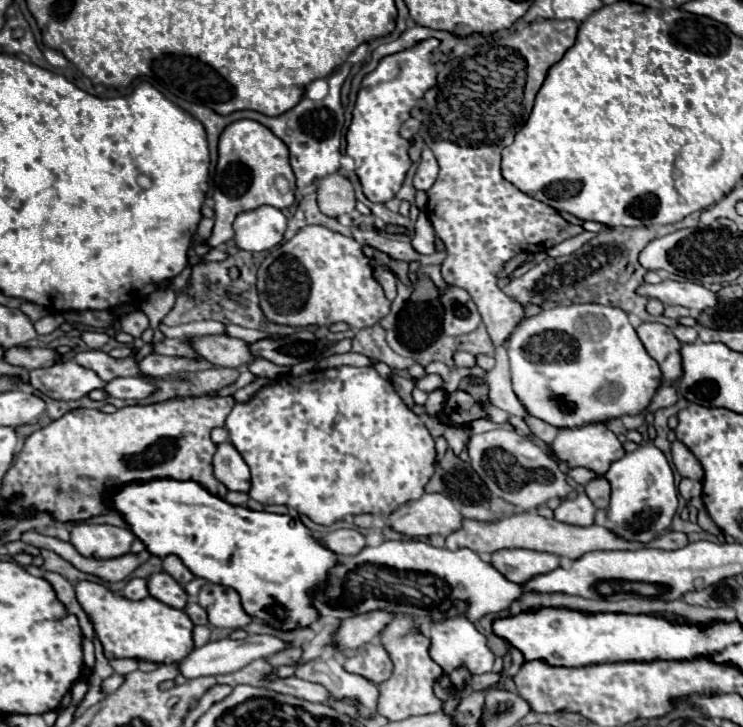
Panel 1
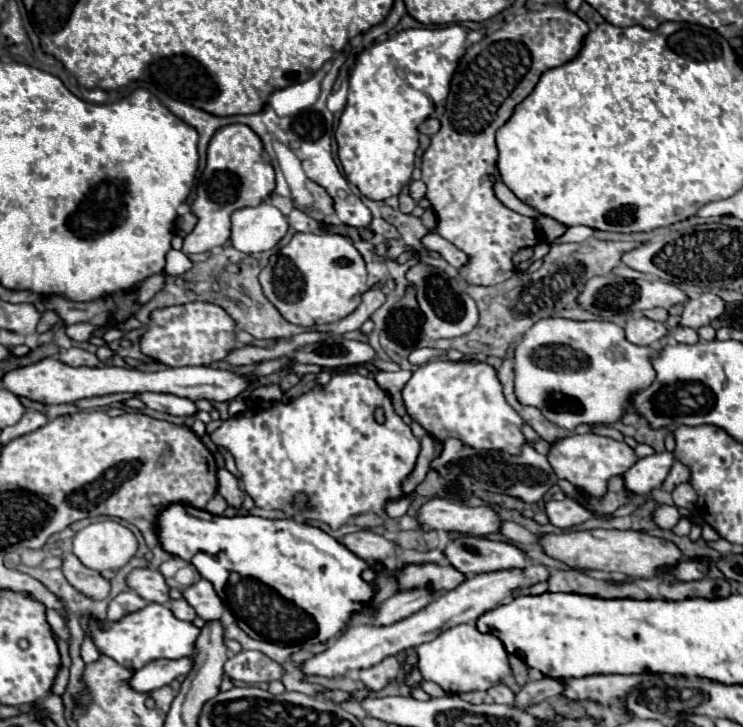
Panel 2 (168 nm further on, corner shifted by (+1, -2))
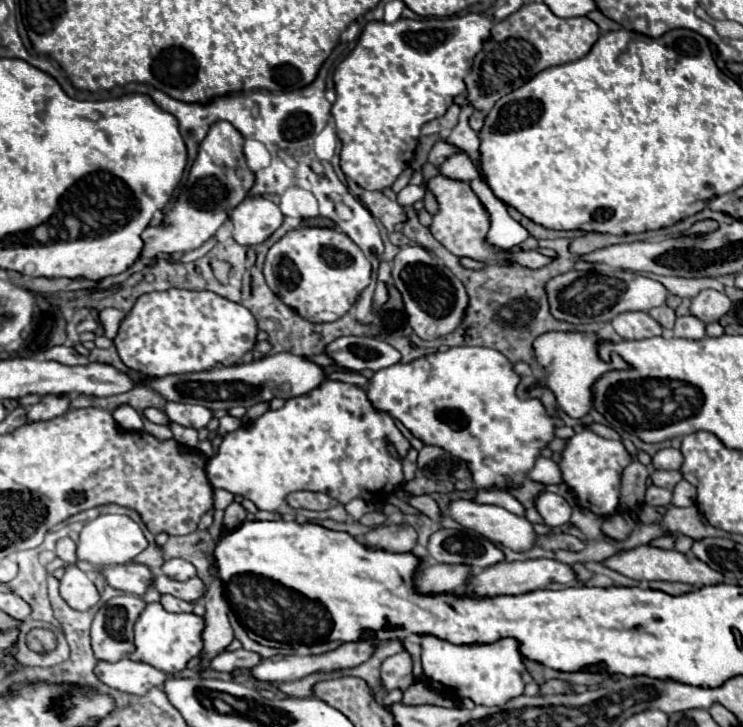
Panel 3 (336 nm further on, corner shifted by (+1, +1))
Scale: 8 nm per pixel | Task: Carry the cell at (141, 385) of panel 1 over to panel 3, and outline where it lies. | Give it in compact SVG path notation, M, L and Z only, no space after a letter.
M168 402L166 404L166 414L172 422L188 428L204 428L212 420L212 412L202 406L192 406L192 404L182 404L182 402Z

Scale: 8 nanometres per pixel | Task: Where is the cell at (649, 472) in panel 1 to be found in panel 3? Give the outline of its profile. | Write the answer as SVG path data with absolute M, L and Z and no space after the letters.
M664 448L660 450L654 458L652 458L652 464L654 468L658 470L678 470L676 466L682 466L682 452L680 450L674 450L674 448Z

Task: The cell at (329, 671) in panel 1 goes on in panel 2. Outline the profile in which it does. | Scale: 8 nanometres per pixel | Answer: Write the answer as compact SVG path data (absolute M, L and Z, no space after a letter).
M240 651L232 655L224 671L230 679L238 679L244 683L260 683L260 681L274 681L284 677L284 667L260 651Z

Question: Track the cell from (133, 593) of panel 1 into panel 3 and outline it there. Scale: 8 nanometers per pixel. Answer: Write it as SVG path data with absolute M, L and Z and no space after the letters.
M122 594L102 606L90 628L90 640L96 660L118 662L134 652L134 624L144 610L144 602L136 594Z

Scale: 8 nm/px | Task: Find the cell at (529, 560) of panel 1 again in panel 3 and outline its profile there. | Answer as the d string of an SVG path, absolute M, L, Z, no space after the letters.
M440 528L430 536L426 550L434 562L442 564L468 564L488 568L504 560L504 554L498 546L494 546L484 536L466 530Z

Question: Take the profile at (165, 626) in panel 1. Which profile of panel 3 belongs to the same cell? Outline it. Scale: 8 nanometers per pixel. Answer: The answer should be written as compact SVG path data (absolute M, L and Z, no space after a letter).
M160 602L148 604L140 614L134 626L134 644L136 650L130 654L130 660L150 664L170 676L182 672L186 664L202 652L202 628L204 618L196 614L172 614L162 608Z

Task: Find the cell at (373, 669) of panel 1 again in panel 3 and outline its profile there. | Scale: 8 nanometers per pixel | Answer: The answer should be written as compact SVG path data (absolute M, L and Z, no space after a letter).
M400 652L400 654L386 658L380 668L380 680L386 692L392 692L394 688L406 690L414 682L412 656L408 652Z

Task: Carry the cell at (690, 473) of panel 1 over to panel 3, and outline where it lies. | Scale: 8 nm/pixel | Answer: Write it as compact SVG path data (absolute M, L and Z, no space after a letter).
M654 470L650 474L654 486L660 486L660 488L666 488L666 490L674 490L674 486L682 480L682 474L680 472L668 472L668 470Z

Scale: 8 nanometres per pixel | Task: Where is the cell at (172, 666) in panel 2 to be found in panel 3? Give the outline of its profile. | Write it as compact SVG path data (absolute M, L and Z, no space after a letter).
M122 658L116 664L100 660L94 666L94 674L106 686L122 690L122 692L136 694L136 696L146 694L152 686L160 686L168 678L168 674L152 668L150 664L134 662L130 658Z

